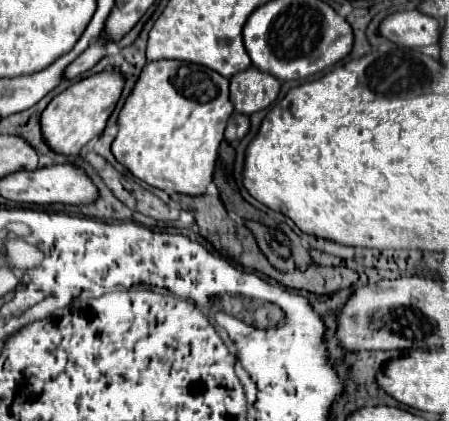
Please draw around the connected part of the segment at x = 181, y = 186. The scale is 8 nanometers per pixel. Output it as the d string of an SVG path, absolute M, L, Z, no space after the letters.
M177 59L149 61L119 111L119 133L111 151L147 185L167 193L199 195L213 181L217 149L233 111L229 81L213 69Z

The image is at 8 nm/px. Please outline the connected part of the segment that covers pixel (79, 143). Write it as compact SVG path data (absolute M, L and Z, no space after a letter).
M103 71L67 87L41 113L41 133L45 137L45 143L55 153L79 155L81 149L105 129L105 123L113 113L121 97L121 91L123 91L123 77L115 71Z

